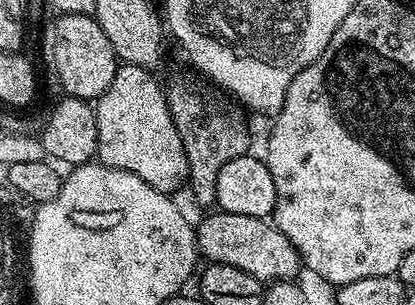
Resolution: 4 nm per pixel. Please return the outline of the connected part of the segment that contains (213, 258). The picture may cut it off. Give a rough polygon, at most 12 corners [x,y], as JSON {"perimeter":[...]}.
{"perimeter":[[212,211],[195,228],[204,261],[291,282],[299,252],[262,216]]}

